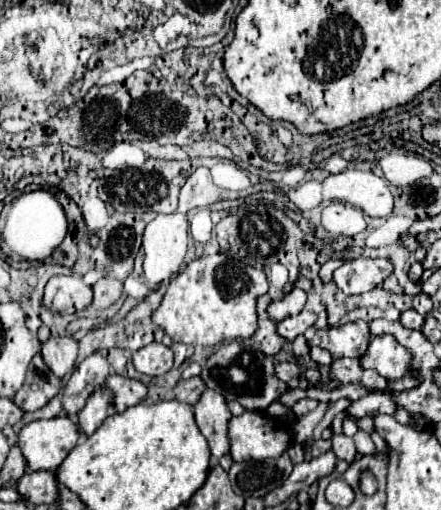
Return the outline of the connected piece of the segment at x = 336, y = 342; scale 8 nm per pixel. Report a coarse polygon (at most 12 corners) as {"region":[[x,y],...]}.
{"region":[[365,321],[321,331],[333,357],[361,357],[369,343]]}

